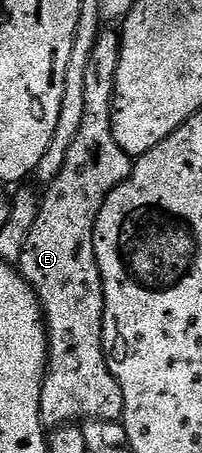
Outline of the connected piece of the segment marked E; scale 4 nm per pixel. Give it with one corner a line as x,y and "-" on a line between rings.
99,29
98,39
92,44
92,56
88,56
88,69
84,72
84,124
68,148
68,160
60,168
60,176
46,187
41,195
38,215
28,233
22,255
17,260
20,273
34,290
42,305
42,317
46,320
46,340
50,343
50,356
46,360
46,379
40,392
40,416
43,427
68,426
87,418
119,420
124,412
124,392
106,363
102,347
102,321
104,320
104,288
94,247
94,229
100,216
100,208
107,196
130,175
131,155
116,144
112,136
110,113
114,110
116,72
122,55
122,39
119,31

